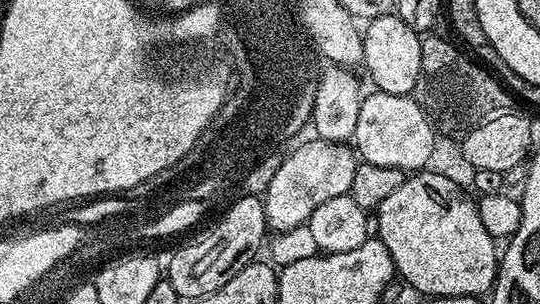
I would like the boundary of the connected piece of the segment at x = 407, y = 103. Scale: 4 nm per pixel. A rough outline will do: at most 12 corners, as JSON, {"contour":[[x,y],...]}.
{"contour":[[412,95],[360,102],[366,165],[420,171],[438,134]]}

